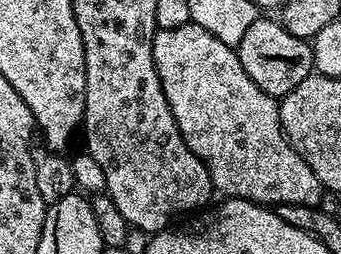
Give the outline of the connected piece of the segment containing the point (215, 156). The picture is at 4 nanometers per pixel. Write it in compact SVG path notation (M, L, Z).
M189 24L185 27L158 30L153 39L153 63L159 72L165 99L171 108L180 135L185 139L189 151L205 163L211 176L212 186L223 192L224 198L240 197L256 201L259 205L278 207L281 205L318 206L323 198L324 187L313 175L313 167L283 133L279 118L279 101L271 97L241 67L238 52L232 46L221 43L217 35L209 35L205 27Z

